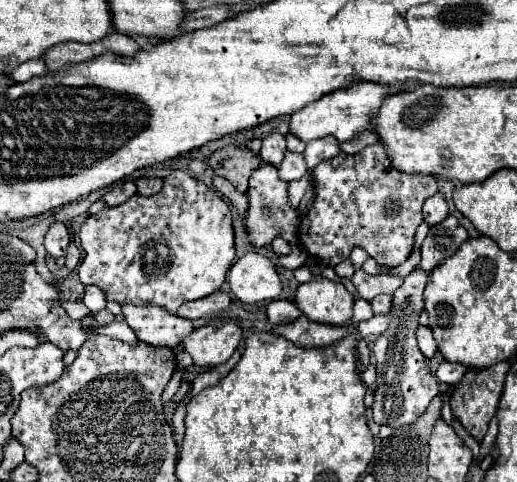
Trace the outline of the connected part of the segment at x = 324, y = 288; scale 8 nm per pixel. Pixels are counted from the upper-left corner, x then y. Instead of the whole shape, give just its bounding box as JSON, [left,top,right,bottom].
[295,276,353,326]

